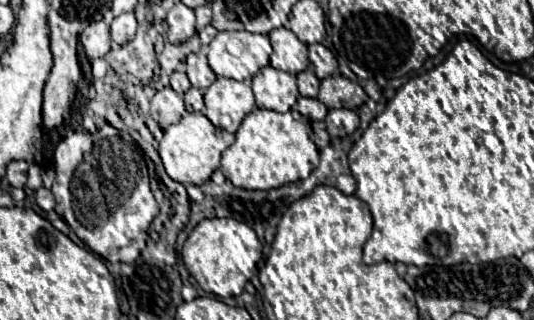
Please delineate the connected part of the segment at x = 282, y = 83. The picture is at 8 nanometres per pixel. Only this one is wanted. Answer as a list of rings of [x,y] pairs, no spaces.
[[[263,67],[255,77],[253,77],[253,93],[257,107],[261,109],[271,109],[285,113],[289,111],[297,99],[299,99],[299,89],[295,83],[295,75],[273,69],[273,67]]]

